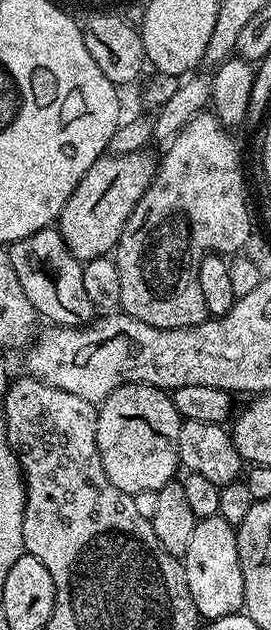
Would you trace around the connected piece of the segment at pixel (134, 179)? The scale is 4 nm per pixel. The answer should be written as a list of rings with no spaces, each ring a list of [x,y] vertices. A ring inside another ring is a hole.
[[[145,150],[122,154],[121,156],[105,154],[96,159],[94,166],[90,166],[90,170],[86,170],[82,182],[78,182],[74,194],[70,194],[66,206],[61,210],[58,221],[62,238],[66,242],[70,254],[76,260],[87,262],[99,256],[109,255],[116,245],[119,244],[120,235],[130,218],[130,214],[134,210],[134,206],[138,206],[142,194],[146,194],[150,182],[156,177],[158,160],[155,155],[152,157],[150,153],[151,151]]]

